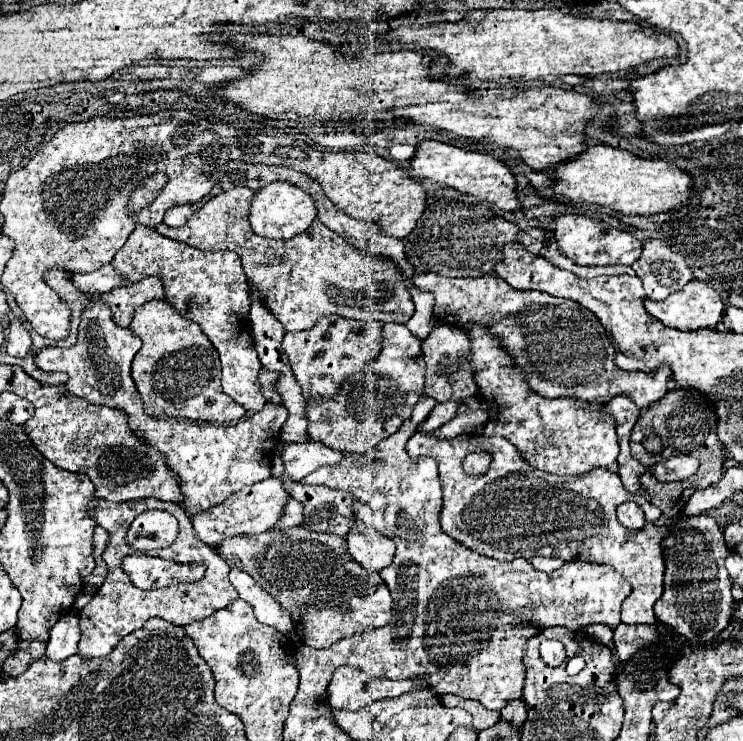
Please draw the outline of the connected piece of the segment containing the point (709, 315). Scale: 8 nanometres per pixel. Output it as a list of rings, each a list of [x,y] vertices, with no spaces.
[[[692,281],[688,283],[684,289],[668,295],[664,301],[646,301],[646,309],[648,313],[652,313],[652,317],[656,317],[660,323],[664,323],[666,327],[672,329],[680,329],[680,331],[698,331],[698,329],[716,329],[718,323],[722,323],[724,317],[724,303],[722,297],[718,295],[718,291],[708,285],[706,281]]]

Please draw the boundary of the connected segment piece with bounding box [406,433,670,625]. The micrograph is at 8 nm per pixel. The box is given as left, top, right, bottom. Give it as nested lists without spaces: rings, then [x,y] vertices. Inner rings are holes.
[[[414,433],[410,441],[406,443],[407,452],[411,457],[434,457],[438,463],[438,477],[444,491],[444,507],[440,513],[442,531],[456,539],[460,545],[478,551],[480,555],[494,557],[498,561],[514,561],[518,557],[532,559],[532,557],[558,557],[562,561],[582,561],[582,563],[602,563],[610,565],[614,571],[618,571],[630,585],[632,593],[622,603],[622,623],[626,625],[638,625],[638,623],[656,623],[654,617],[654,603],[660,599],[664,591],[664,549],[662,539],[670,535],[670,527],[656,527],[654,523],[646,523],[644,529],[634,531],[618,523],[616,509],[624,501],[638,503],[644,513],[648,509],[648,501],[640,493],[630,493],[624,489],[620,477],[610,471],[592,471],[592,475],[584,477],[560,477],[560,475],[548,475],[544,471],[536,471],[534,467],[528,467],[524,459],[520,459],[520,453],[508,439],[500,437],[484,437],[484,435],[464,435],[462,439],[452,439],[448,443],[432,439],[432,435],[426,433]],[[484,451],[492,457],[490,467],[484,475],[466,475],[462,469],[462,459],[468,453]]]

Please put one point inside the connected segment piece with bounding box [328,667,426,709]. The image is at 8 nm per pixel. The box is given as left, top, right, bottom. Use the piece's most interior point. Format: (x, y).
(350, 688)

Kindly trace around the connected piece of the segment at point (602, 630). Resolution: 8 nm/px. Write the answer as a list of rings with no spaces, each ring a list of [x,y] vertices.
[[[590,627],[588,631],[584,631],[588,637],[596,639],[598,643],[610,643],[612,641],[612,631],[610,627]]]

